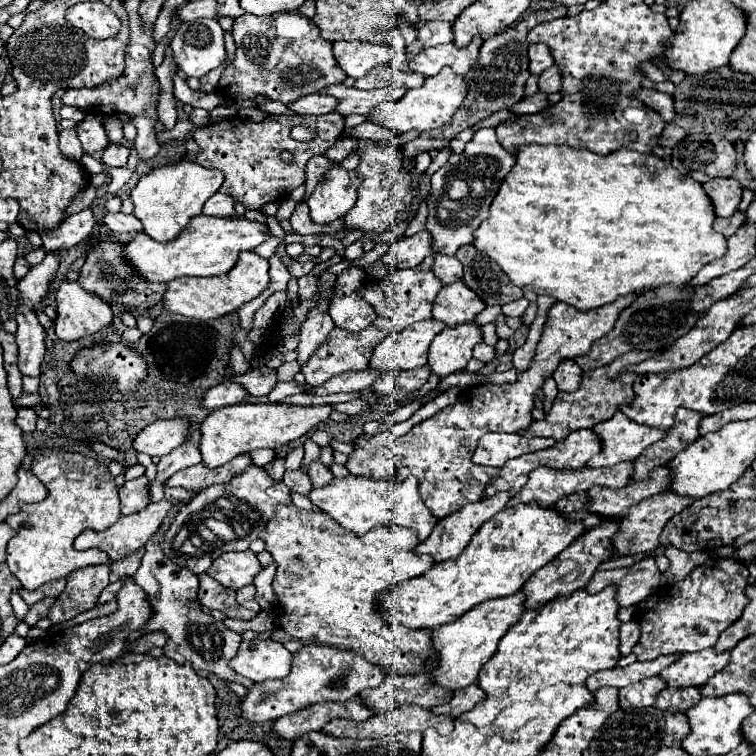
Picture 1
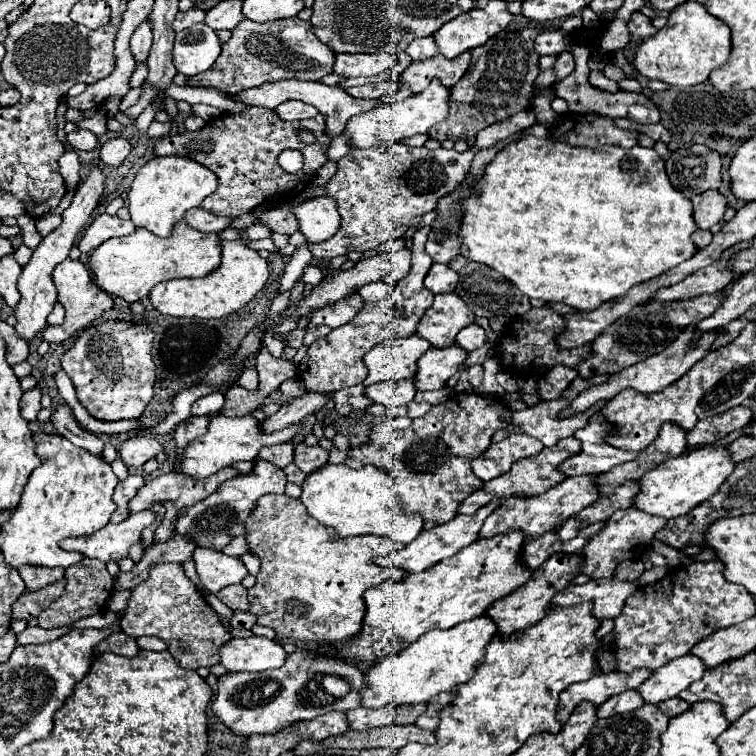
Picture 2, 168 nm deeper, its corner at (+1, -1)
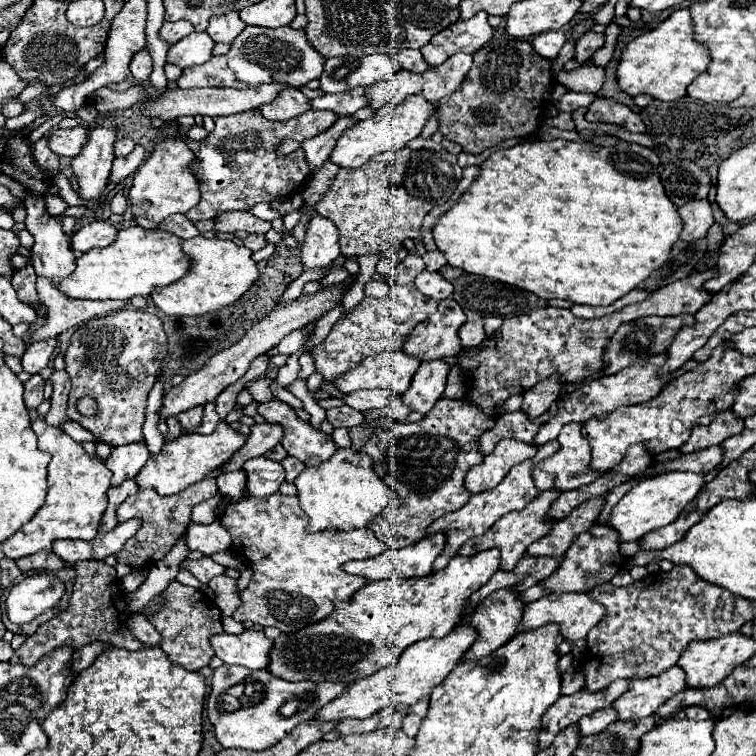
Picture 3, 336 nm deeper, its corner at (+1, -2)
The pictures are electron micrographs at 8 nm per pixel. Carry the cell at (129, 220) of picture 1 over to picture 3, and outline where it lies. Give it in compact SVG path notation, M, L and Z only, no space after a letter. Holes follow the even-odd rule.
M91 221L87 225L83 225L71 239L71 249L75 253L85 253L87 249L93 247L107 247L111 245L111 241L115 241L115 233L117 229L105 221Z

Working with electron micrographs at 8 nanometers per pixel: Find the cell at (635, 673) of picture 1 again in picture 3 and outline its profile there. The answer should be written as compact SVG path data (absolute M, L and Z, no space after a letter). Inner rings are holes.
M619 679L597 693L589 693L589 691L581 689L573 695L559 697L559 701L555 701L555 705L551 705L547 709L547 715L543 715L541 733L539 733L539 749L547 749L559 731L577 723L583 715L609 707L619 695L623 695L627 691L627 685L629 685L629 681Z

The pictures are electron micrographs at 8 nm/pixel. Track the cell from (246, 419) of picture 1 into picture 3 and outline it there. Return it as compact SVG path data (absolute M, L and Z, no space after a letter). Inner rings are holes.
M221 421L215 433L211 435L193 433L193 435L181 435L173 441L165 441L161 451L157 455L151 455L143 471L139 471L135 483L139 485L139 489L155 489L161 497L181 493L189 485L201 481L209 471L215 471L219 469L219 465L225 465L233 457L233 453L239 451L239 447L243 447L245 441L247 437L233 431L225 421Z

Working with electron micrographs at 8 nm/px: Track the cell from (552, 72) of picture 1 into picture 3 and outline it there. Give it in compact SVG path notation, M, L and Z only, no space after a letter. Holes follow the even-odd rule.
M585 33L579 41L577 41L577 49L575 49L575 59L579 63L585 63L597 49L601 49L605 43L605 35L603 33Z

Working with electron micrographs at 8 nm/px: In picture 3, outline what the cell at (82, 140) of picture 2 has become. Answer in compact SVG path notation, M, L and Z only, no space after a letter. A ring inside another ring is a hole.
M77 125L73 129L57 129L49 135L49 147L59 157L75 157L87 141L87 129Z

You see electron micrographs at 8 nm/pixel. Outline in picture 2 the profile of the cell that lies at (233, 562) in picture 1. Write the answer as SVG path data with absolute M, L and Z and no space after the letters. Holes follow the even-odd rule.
M195 548L193 560L201 584L213 594L219 594L225 586L237 584L247 576L247 568L239 558L211 548Z

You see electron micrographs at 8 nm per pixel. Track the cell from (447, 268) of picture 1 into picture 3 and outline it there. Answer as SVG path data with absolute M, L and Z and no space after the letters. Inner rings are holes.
M431 271L419 273L415 279L415 287L423 295L431 297L433 301L443 301L443 299L451 297L451 293L453 293L453 285L447 279L443 279L439 273L431 273Z

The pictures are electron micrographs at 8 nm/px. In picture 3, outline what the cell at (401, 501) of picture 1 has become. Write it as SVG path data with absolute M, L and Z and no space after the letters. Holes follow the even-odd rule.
M351 447L337 449L335 455L317 465L305 467L297 479L297 497L301 509L309 515L307 531L323 531L323 529L357 529L367 527L367 523L379 515L379 483L383 483L373 471L373 461L365 453L355 453Z

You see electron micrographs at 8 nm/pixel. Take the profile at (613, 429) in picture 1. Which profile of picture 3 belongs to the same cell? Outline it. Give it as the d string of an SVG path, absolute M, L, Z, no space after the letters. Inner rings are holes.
M569 425L561 429L559 437L557 437L557 443L561 445L559 451L543 461L539 461L533 469L533 481L535 481L535 487L537 491L571 491L571 489L579 489L583 485L589 485L595 477L599 477L601 473L595 473L591 467L589 467L589 461L591 461L591 447L587 445L587 439L581 435L581 429L571 429Z

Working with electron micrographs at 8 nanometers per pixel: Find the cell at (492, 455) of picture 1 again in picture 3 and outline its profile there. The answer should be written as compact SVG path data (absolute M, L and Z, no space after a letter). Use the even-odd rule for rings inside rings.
M503 439L495 445L495 449L485 455L481 465L475 465L467 477L465 477L465 489L471 495L489 491L497 487L503 477L511 471L513 465L523 463L525 459L531 459L537 453L537 449L531 449L531 445L515 441L515 439Z

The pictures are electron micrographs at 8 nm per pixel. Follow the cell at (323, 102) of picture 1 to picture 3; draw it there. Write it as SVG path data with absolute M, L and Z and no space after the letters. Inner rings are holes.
M295 87L281 89L271 103L261 105L261 113L269 121L287 121L299 113L305 113L307 109L311 109L309 99Z

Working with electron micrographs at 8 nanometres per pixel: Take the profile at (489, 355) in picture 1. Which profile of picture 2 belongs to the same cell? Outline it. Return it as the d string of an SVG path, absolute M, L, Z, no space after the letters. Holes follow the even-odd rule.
M469 324L457 334L457 344L467 352L473 352L485 344L485 332L479 324Z

